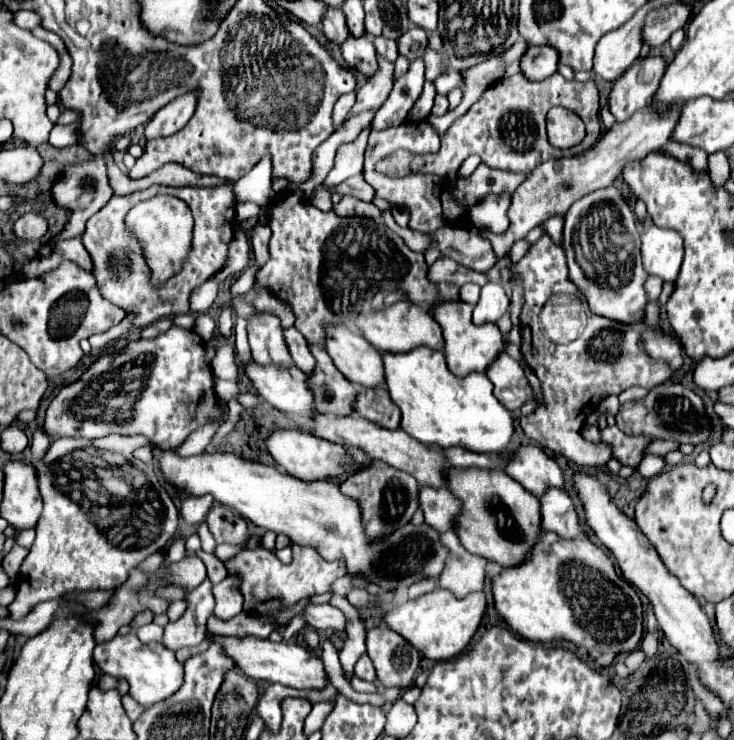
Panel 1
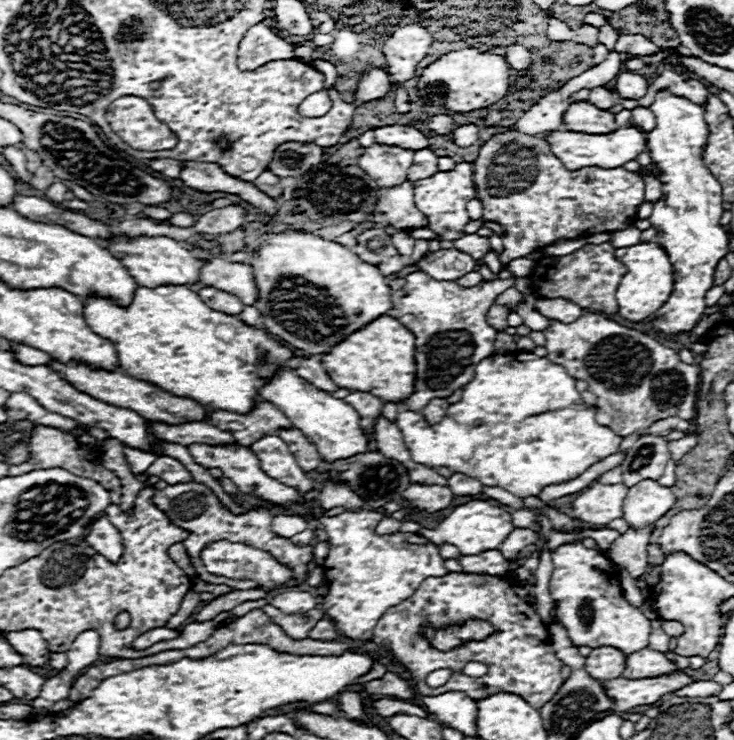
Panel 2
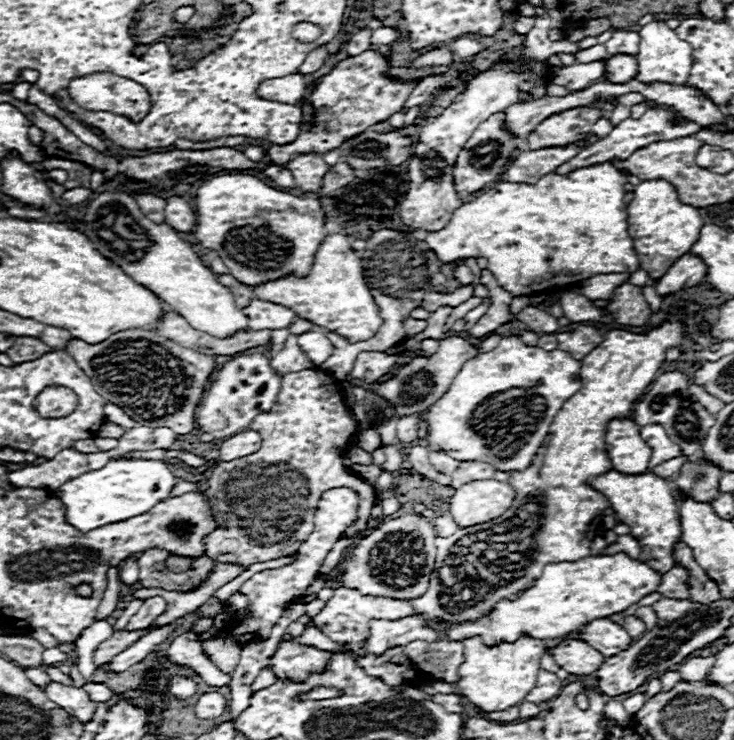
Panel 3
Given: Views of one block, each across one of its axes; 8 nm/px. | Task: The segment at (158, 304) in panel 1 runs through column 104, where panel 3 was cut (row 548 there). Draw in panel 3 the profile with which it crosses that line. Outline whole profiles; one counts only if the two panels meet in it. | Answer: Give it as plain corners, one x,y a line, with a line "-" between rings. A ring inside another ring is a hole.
318,368
292,372
282,378
280,392
278,392
274,406
268,412
262,412
258,418
254,418
254,422
248,426
248,428
254,428
262,434
262,448
256,454
250,454
246,458
238,458
234,462
218,462
218,466
210,474
208,490
204,492
204,496
210,500
214,512
232,512
240,520
244,520
246,526
242,526
242,528
222,528
220,526
212,534
208,534
204,540
206,542
204,554
208,558
212,558
214,562
236,564
236,566
248,568
256,562
268,562
274,558
296,554
300,544
314,530
314,510
316,510
320,496
330,488
344,488
346,486
346,488
356,490
360,496
358,520
346,529
346,534
356,534
360,530
378,526
378,522
370,514
370,510
376,502
374,488
370,484
366,484
360,476
352,474
340,460
342,448
348,448
350,440
354,438
354,428
356,428
356,422
350,418
350,410
340,394
342,394
342,388
340,388
338,380
334,380
330,374
326,374
-
272,464
280,464
280,466
272,472
270,470
-
252,468
256,468
256,470
252,470
-
250,470
258,472
260,482
254,482
256,476
250,474
-
284,470
296,470
300,474
276,474
276,472
284,472

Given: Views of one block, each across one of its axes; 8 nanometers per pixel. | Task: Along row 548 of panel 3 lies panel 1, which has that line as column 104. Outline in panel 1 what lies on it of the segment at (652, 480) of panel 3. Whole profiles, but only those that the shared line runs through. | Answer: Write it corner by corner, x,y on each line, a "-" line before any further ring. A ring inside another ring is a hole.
138,630
136,634
134,632
130,632
126,636
116,634
112,640
98,644
94,648
94,664
104,674
110,674
116,678
126,678
130,684
130,690
132,690
132,698
140,706
148,708
164,698
170,698
172,694
176,694
176,690
180,690
180,686
184,684
184,666
176,660
174,652
168,650
166,646
158,644
158,640
144,640
142,642
138,636

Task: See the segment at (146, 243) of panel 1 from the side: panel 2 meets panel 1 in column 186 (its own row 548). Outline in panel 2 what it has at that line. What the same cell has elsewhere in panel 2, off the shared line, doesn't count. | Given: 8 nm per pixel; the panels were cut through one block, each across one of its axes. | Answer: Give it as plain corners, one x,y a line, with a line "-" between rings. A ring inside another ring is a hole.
226,540
206,546
202,550
202,562
204,562
204,566
206,566
206,570
210,574
228,576
228,578
236,578
236,580
256,580
264,588
284,584
284,582
288,582
292,578
290,570
280,566
278,562
274,562
274,558
268,552
246,546
246,544
232,544
232,542
226,542

